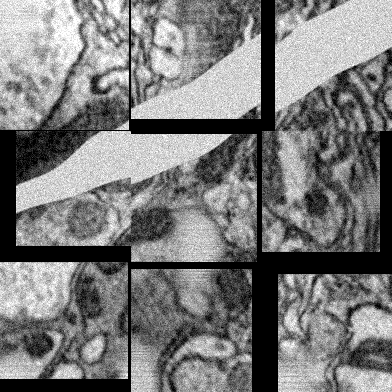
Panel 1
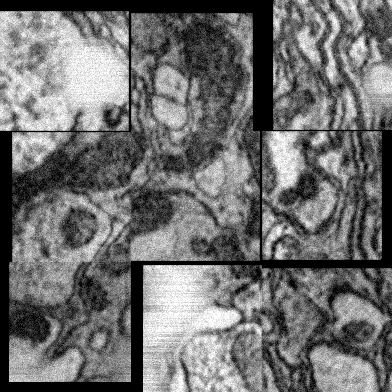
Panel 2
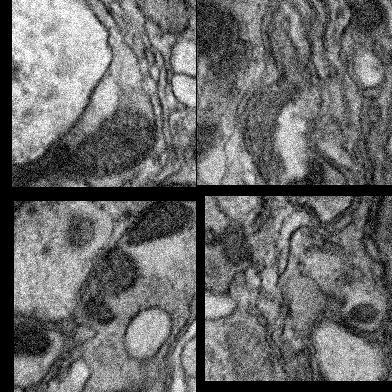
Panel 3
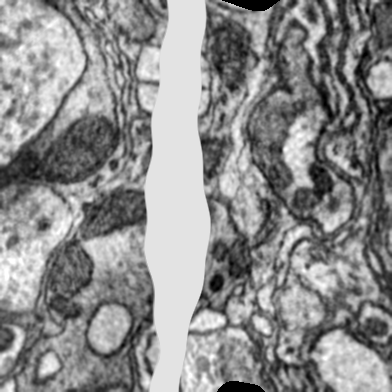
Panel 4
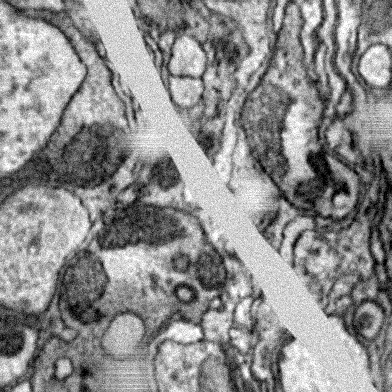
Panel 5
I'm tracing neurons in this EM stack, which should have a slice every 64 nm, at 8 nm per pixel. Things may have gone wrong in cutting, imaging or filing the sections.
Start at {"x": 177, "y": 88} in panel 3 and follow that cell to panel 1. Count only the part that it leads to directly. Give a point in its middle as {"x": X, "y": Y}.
{"x": 164, "y": 64}

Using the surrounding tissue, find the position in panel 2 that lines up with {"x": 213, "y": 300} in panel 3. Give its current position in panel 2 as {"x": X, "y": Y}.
{"x": 217, "y": 315}

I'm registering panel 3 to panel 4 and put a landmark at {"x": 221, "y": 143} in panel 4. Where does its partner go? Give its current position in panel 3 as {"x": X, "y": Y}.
{"x": 205, "y": 131}

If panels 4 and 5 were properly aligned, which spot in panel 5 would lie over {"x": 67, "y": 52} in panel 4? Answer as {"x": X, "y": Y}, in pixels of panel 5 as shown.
{"x": 62, "y": 62}

